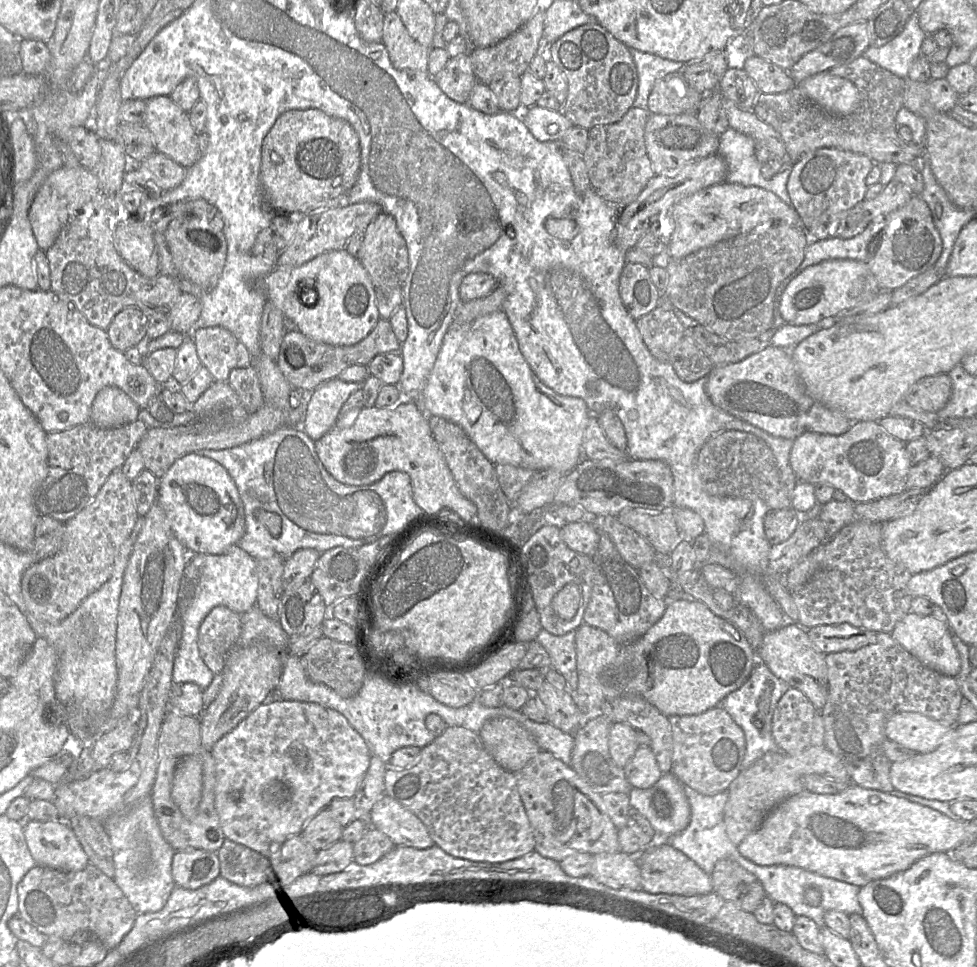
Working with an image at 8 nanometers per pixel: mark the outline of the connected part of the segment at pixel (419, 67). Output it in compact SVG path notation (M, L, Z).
M396 11L384 13L382 43L395 68L428 73L429 49L411 37Z

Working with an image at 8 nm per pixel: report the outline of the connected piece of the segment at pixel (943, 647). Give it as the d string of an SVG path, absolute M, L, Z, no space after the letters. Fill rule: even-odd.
M909 612L896 623L891 635L898 644L924 666L952 677L959 673L961 659L952 641L950 631L944 623L934 616L922 616Z

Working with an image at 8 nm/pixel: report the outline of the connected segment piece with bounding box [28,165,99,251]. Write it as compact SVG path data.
M62 166L51 172L37 191L28 212L28 219L42 251L47 251L55 242L61 229L68 224L99 190L95 171L82 166Z

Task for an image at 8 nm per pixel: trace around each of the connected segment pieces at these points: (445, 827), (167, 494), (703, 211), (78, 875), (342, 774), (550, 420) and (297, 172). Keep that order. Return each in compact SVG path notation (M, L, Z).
M448 726L432 743L422 748L414 764L405 768L388 767L384 775L384 794L397 800L401 805L412 811L425 824L434 844L452 856L475 862L505 862L535 850L533 830L518 792L515 773L502 768L486 750L478 733L467 728Z
M193 452L176 460L158 481L157 502L189 553L217 555L237 545L245 533L245 512L238 489L215 460Z
M726 181L682 199L673 206L671 215L675 221L675 229L667 251L674 259L683 258L720 241L749 233L768 221L801 226L801 218L794 207L784 203L771 191Z
M90 863L75 872L36 865L18 884L17 894L19 916L46 937L72 941L90 935L108 950L131 930L137 915L114 879Z
M277 700L272 703L263 703L233 730L219 739L212 747L211 753L215 761L216 770L215 809L219 816L225 839L247 846L269 858L285 840L300 834L305 825L318 812L326 808L332 800L336 798L352 798L373 756L366 741L341 713L317 703L293 700Z
M503 309L468 323L455 323L452 321L444 335L433 369L420 395L420 407L428 416L440 416L459 425L494 465L508 464L532 471L555 469L563 474L572 471L583 459L582 439L591 416L584 400L560 395L538 379L522 355L511 323Z
M315 108L289 110L278 117L262 144L260 180L266 203L274 211L287 214L341 205L357 181L360 166L359 136L349 122Z

